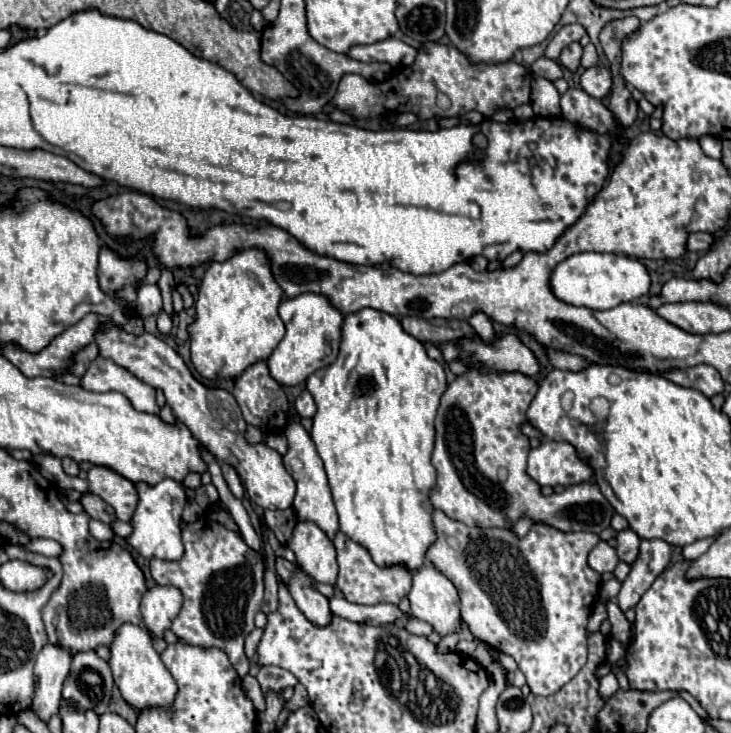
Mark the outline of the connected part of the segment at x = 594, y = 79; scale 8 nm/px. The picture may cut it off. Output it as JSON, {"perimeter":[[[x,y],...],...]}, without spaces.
{"perimeter":[[[592,66],[580,78],[582,88],[598,100],[604,100],[612,94],[612,72],[606,66]]]}

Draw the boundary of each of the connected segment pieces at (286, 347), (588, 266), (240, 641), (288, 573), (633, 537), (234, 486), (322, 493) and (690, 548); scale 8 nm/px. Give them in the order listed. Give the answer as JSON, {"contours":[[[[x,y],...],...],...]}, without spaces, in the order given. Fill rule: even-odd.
{"contours":[[[[312,292],[296,296],[294,300],[282,300],[278,314],[286,326],[286,336],[282,342],[274,348],[274,352],[268,358],[268,370],[270,376],[282,384],[282,386],[298,386],[306,382],[310,374],[316,370],[332,364],[338,356],[340,346],[340,326],[342,326],[342,314],[336,308],[330,308],[322,296],[314,296]]],[[[580,252],[562,260],[550,276],[552,292],[558,300],[584,306],[590,310],[610,310],[624,302],[634,302],[648,294],[650,276],[642,262],[622,254],[600,254],[600,252]]],[[[206,514],[182,530],[184,556],[176,562],[150,560],[150,572],[156,584],[182,590],[184,606],[172,622],[172,632],[190,646],[220,648],[228,654],[240,678],[248,674],[244,638],[256,628],[254,616],[260,612],[264,596],[264,562],[244,544],[238,532],[226,530]]],[[[276,558],[276,570],[278,576],[288,582],[288,590],[300,612],[318,628],[330,626],[332,610],[328,598],[312,588],[312,580],[302,570],[280,558]]],[[[622,530],[616,534],[616,540],[618,540],[618,556],[620,560],[624,562],[634,562],[636,556],[638,556],[638,548],[640,548],[640,538],[634,530]]],[[[222,464],[222,474],[224,474],[224,480],[226,480],[230,492],[232,492],[236,498],[242,498],[242,496],[244,496],[244,486],[242,486],[242,480],[240,480],[238,472],[236,472],[230,464]]],[[[298,418],[292,420],[292,424],[286,428],[286,438],[288,438],[288,452],[284,454],[284,464],[288,468],[288,472],[292,474],[294,482],[296,482],[296,498],[294,498],[294,512],[298,516],[300,522],[314,522],[330,540],[334,540],[336,532],[338,532],[338,514],[334,508],[334,500],[330,494],[330,486],[328,486],[328,478],[322,466],[322,460],[316,452],[316,446],[310,438],[310,434],[300,426]],[[294,460],[298,460],[300,468],[294,468]]],[[[706,538],[706,540],[698,540],[694,544],[688,544],[682,548],[682,558],[684,560],[694,560],[698,556],[702,556],[702,552],[708,550],[708,546],[714,542],[714,538]]]]}

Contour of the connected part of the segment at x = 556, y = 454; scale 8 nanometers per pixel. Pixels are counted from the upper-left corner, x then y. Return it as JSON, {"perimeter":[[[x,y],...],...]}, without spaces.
{"perimeter":[[[542,442],[528,454],[528,476],[540,486],[572,486],[592,478],[592,470],[566,442]]]}

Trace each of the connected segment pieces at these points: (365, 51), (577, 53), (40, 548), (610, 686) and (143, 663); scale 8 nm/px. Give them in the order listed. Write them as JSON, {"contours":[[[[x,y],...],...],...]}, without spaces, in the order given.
{"contours":[[[[390,38],[390,40],[382,40],[378,44],[354,46],[354,48],[350,48],[348,56],[354,60],[362,60],[362,62],[386,62],[396,68],[396,66],[414,64],[418,50],[398,38]]],[[[578,42],[570,44],[562,54],[560,54],[560,66],[570,70],[570,72],[576,72],[580,68],[580,58],[582,58],[582,46]]],[[[36,538],[36,540],[30,540],[28,544],[20,544],[22,548],[30,550],[30,552],[36,552],[36,554],[42,554],[42,556],[58,556],[62,552],[60,544],[54,542],[54,540],[44,540],[44,538]]],[[[612,672],[600,680],[600,688],[598,688],[598,692],[600,692],[600,696],[602,696],[604,700],[612,698],[612,696],[618,692],[618,680],[616,680],[616,676],[614,676]]],[[[124,624],[116,636],[116,640],[110,646],[110,668],[114,674],[114,682],[120,688],[122,698],[140,714],[150,708],[162,708],[170,710],[176,698],[176,684],[170,676],[168,668],[162,664],[160,654],[152,646],[152,638],[142,626]]]]}

